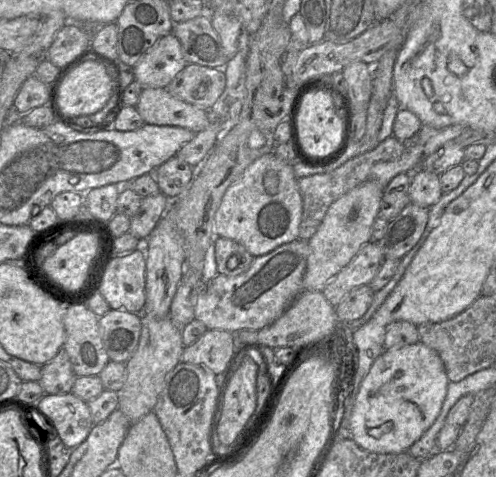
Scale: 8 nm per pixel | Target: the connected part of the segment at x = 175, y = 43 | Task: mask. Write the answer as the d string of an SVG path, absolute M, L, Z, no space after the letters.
M171 32L161 37L133 66L134 78L143 87L166 88L187 64L181 44Z

